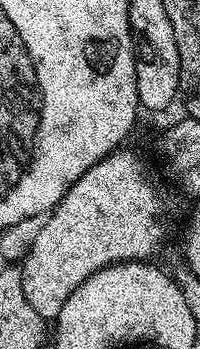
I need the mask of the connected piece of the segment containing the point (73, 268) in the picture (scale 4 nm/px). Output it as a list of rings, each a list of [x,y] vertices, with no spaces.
[[[119,149],[106,155],[64,197],[54,210],[46,215],[44,229],[36,233],[36,241],[26,250],[26,258],[21,260],[20,270],[23,279],[24,296],[36,309],[36,313],[45,321],[58,318],[60,309],[64,309],[64,301],[92,277],[100,269],[110,267],[114,263],[131,263],[134,259],[143,261],[154,257],[162,238],[166,235],[166,227],[162,224],[162,195],[156,184],[150,180],[150,171],[146,163],[134,151]]]

